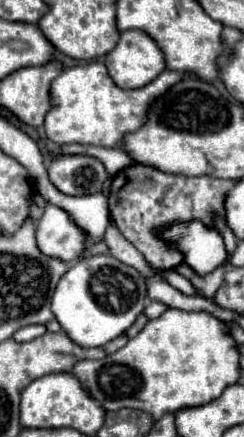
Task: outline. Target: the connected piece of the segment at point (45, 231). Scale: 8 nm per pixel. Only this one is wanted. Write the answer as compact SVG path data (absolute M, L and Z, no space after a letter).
M53 204L45 206L45 212L37 224L37 246L43 254L63 262L73 262L79 260L85 242L85 232L71 222L65 210Z

